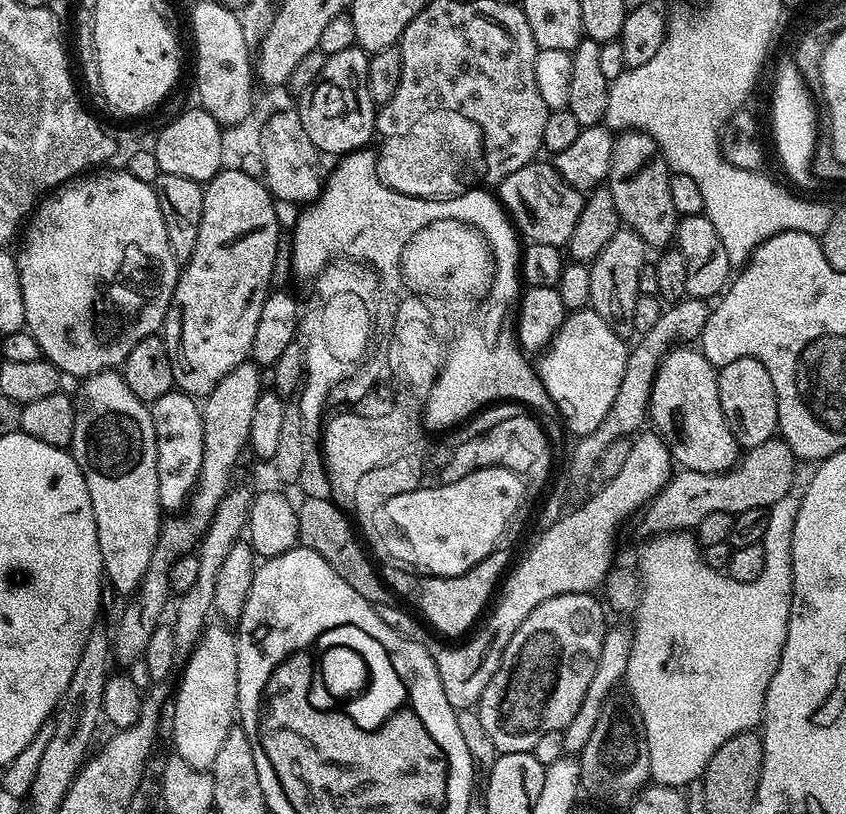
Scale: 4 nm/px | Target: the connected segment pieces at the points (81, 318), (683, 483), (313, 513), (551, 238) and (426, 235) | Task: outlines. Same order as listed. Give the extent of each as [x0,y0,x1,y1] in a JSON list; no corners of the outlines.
[[18,170,182,378],[639,438,798,534],[297,498,390,606],[499,163,585,249],[404,218,495,304]]

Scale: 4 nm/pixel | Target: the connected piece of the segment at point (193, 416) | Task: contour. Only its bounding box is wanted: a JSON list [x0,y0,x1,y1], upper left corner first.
[150,390,204,510]

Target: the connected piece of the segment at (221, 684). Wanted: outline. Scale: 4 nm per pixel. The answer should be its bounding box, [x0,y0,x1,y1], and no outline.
[170,622,238,770]

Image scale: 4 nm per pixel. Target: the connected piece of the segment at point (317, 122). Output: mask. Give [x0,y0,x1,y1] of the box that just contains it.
[298,46,378,154]

